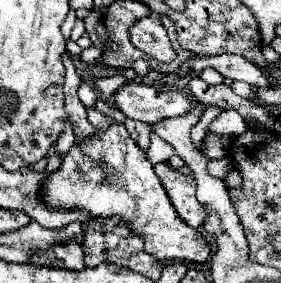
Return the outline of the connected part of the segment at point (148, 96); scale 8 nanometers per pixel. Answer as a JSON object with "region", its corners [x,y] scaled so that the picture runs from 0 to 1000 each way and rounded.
{"region":[[[448,290],[413,325],[413,382],[441,396],[448,417],[541,438],[577,417],[669,403],[690,382],[690,360],[633,318],[577,318],[569,304]]]}

